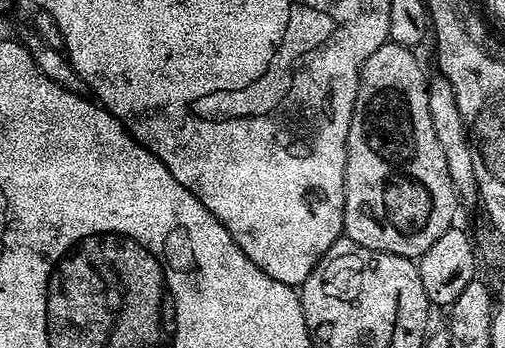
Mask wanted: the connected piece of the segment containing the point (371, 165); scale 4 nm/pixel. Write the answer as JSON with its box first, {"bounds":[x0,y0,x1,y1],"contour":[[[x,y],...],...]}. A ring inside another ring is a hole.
{"bounds":[343,42,459,260],"contour":[[[385,42],[361,70],[355,109],[347,133],[345,162],[345,204],[343,205],[344,238],[372,251],[402,255],[416,260],[449,227],[454,226],[459,196],[447,173],[447,157],[439,149],[439,137],[431,125],[431,109],[427,109],[429,79],[414,52],[398,43]]]}

